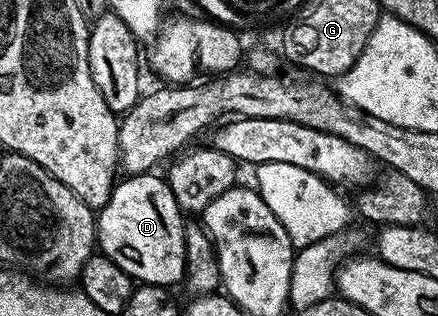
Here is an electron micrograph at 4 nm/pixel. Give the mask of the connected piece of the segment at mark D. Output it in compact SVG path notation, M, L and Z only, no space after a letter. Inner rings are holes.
M157 173L131 175L122 178L113 188L113 195L105 207L100 208L96 216L97 247L123 273L127 273L138 284L151 287L172 288L173 283L180 284L185 278L185 225L181 207L175 201L168 182Z

